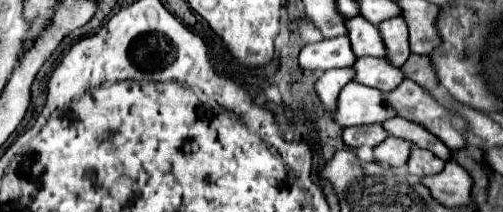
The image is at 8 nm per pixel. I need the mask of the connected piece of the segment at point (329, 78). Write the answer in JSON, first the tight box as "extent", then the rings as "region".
{"extent":[315,69,351,111],"region":[[[329,69],[317,79],[315,91],[319,101],[325,105],[325,109],[331,111],[335,107],[335,95],[339,95],[343,85],[347,85],[349,81],[351,81],[349,69]]]}

